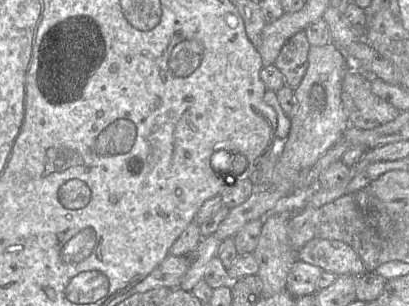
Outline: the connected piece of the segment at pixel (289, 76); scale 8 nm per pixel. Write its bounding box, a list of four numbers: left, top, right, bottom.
[274,30,308,89]

